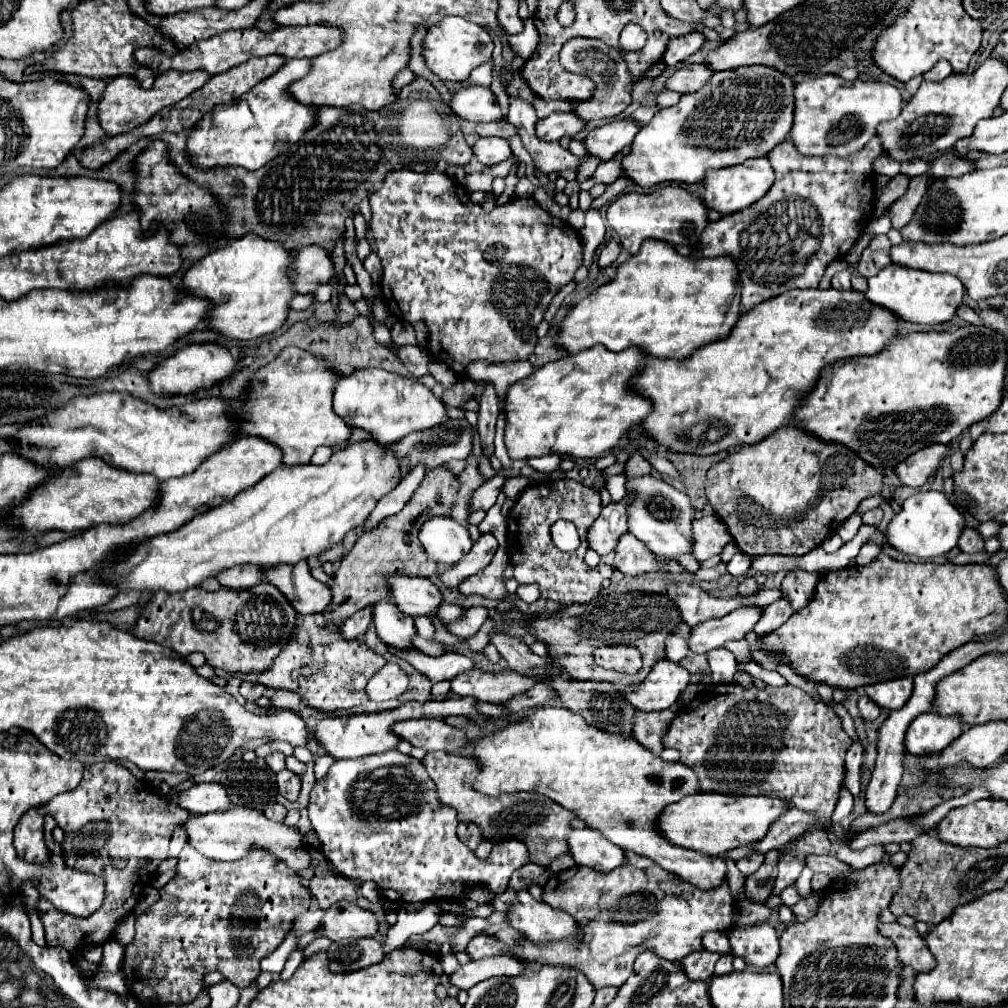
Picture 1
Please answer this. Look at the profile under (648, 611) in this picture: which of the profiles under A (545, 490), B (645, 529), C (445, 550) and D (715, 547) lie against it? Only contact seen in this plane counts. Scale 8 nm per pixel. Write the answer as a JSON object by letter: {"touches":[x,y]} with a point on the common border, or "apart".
{"A":{"touches":[582,603]},"B":"apart","C":"apart","D":"apart"}

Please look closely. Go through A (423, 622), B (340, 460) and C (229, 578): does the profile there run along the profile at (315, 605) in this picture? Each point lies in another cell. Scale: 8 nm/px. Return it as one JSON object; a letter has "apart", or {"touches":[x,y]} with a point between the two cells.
{"A":"apart","B":{"touches":[285,563]},"C":{"touches":[262,573]}}

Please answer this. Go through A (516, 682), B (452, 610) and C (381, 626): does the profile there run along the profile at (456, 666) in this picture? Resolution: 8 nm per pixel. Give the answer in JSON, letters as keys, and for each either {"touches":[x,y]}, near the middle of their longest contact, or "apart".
{"A":{"touches":[461,671]},"B":"apart","C":{"touches":[399,647]}}

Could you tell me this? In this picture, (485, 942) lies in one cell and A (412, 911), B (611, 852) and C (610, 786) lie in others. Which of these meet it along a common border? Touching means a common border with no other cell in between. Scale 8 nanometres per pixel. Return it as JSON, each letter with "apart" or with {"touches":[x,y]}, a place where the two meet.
{"A":"apart","B":{"touches":[600,871]},"C":{"touches":[688,881]}}

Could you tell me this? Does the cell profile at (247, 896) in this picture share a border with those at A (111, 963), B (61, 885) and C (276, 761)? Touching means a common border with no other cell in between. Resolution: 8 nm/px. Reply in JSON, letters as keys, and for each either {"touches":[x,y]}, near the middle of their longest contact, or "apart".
{"A":{"touches":[122,959]},"B":"apart","C":"apart"}

